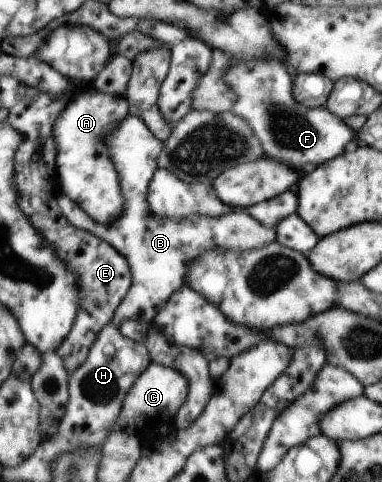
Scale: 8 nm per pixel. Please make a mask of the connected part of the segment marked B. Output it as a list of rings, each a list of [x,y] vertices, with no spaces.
[[[127,115],[115,125],[109,135],[103,137],[103,144],[107,147],[107,156],[117,173],[119,192],[124,201],[121,215],[106,226],[89,217],[89,214],[63,191],[56,199],[60,212],[74,228],[89,232],[111,244],[129,266],[131,283],[127,295],[119,303],[117,313],[114,312],[112,317],[115,327],[137,317],[143,317],[146,322],[153,321],[173,291],[184,285],[182,277],[188,261],[203,250],[220,247],[245,251],[275,240],[273,228],[263,227],[243,210],[233,210],[219,217],[192,215],[178,220],[159,219],[154,216],[146,202],[146,191],[158,167],[156,159],[162,151],[162,141],[158,140],[139,118]]]

